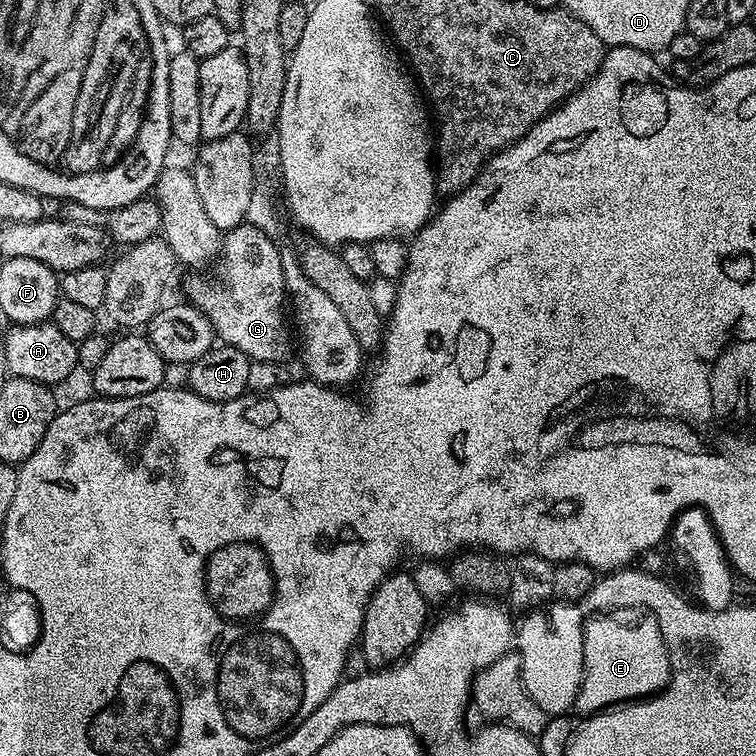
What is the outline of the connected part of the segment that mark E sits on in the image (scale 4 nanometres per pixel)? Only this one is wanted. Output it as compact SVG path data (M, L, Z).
M596 614L585 619L582 653L584 668L580 672L575 711L595 714L617 704L647 698L668 687L672 667L655 616L636 614L633 620L627 620L624 616L627 615Z

